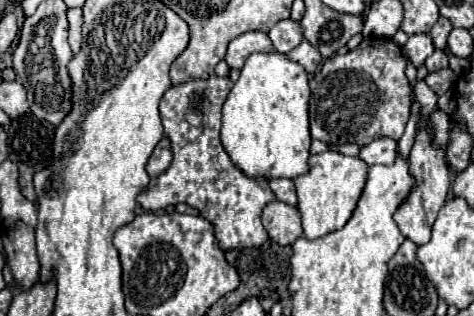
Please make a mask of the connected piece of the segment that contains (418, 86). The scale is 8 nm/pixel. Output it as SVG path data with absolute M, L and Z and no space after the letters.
M425 81L415 83L415 99L419 101L423 113L429 113L429 111L433 111L437 107L437 95L427 87Z

